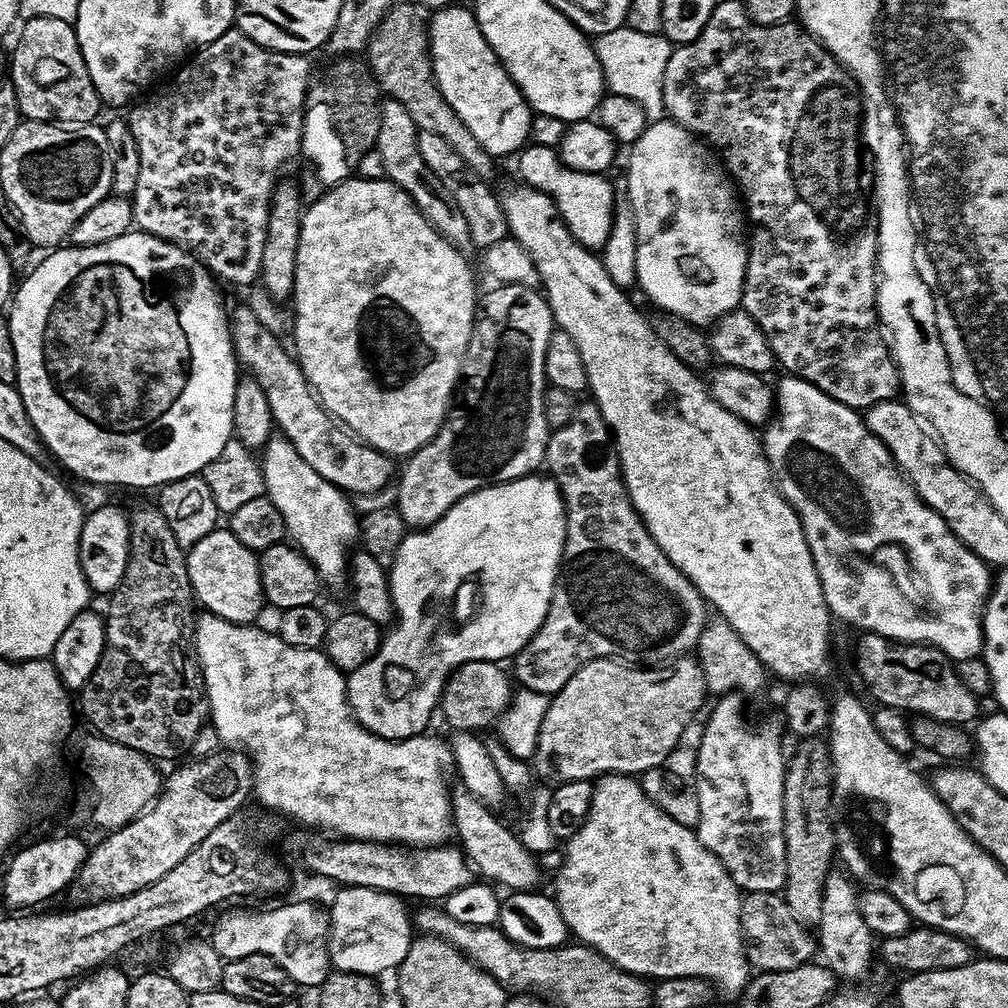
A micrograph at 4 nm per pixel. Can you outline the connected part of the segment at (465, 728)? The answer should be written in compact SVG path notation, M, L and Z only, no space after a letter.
M470 661L460 668L456 669L447 682L444 683L444 693L440 695L440 703L438 705L439 715L444 715L444 720L449 724L449 729L457 732L470 732L473 734L483 733L483 728L490 729L497 723L500 716L507 711L509 704L514 695L514 684L508 676L503 672L501 665L497 661Z

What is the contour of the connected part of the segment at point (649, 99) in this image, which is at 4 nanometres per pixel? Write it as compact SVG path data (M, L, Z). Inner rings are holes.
M625 26L595 37L594 47L607 91L633 100L649 121L661 119L665 115L662 78L673 50L670 41L662 34L638 34L638 30Z

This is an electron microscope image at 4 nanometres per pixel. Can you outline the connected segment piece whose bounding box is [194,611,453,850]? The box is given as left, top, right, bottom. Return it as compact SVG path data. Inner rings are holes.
M201 611L200 617L196 620L196 648L194 644L194 656L198 661L199 671L204 677L204 694L208 698L208 711L210 713L210 724L216 728L217 736L221 742L223 742L229 749L239 750L244 753L252 762L252 790L255 799L260 799L259 807L267 810L269 813L277 814L281 812L284 816L289 816L292 820L297 820L297 825L308 826L304 824L313 824L316 828L329 828L332 834L335 834L340 838L347 838L350 840L372 840L375 844L391 844L393 846L407 846L409 849L415 850L417 848L435 848L443 845L447 836L450 836L450 829L452 825L452 810L451 802L449 800L450 784L444 781L444 763L447 765L450 760L450 748L447 743L444 744L440 740L435 740L434 737L428 736L429 734L421 734L419 736L411 736L405 740L387 740L381 736L375 736L372 732L367 732L362 725L357 722L355 716L352 715L352 708L348 704L348 682L345 673L340 671L328 660L327 654L317 648L295 648L292 645L287 645L275 631L263 632L262 629L256 628L252 624L235 624L234 622L226 622L226 618L218 618L212 612Z

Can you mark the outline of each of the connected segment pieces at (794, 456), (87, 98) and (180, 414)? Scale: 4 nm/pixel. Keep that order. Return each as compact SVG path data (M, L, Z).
M784 374L784 377L774 384L774 415L767 424L763 425L762 451L765 459L768 460L772 479L779 488L781 496L798 514L820 579L824 601L829 612L839 623L841 620L844 624L853 624L854 627L860 628L856 630L861 633L873 632L879 636L885 636L888 640L896 640L899 644L928 644L931 648L944 653L953 662L965 660L981 651L980 617L994 579L989 565L985 564L982 558L978 558L978 554L970 551L946 526L944 519L921 500L915 488L908 483L908 477L897 468L895 460L888 452L888 447L865 426L864 419L857 409L830 398L830 394L818 390L818 386L806 382L800 376Z
M30 16L19 25L20 37L16 40L16 49L12 52L12 73L10 79L16 87L18 94L18 106L20 107L21 117L30 120L54 120L57 124L87 124L97 119L96 115L102 111L102 105L98 94L94 90L94 82L90 82L90 70L86 70L86 62L82 58L82 50L78 46L75 27L69 21L62 18L50 18L49 16Z
M133 230L122 234L118 238L110 238L110 242L102 242L98 246L60 246L55 250L49 251L45 256L48 257L21 284L19 281L18 287L10 300L12 312L7 313L7 318L10 326L10 338L14 338L14 358L18 362L15 386L20 392L22 402L26 406L26 414L30 416L30 422L40 435L40 442L44 445L47 455L49 457L52 455L70 475L77 476L80 480L89 480L92 484L121 484L124 488L153 488L153 490L156 490L163 485L174 482L178 478L203 473L206 465L222 454L223 447L226 446L228 440L233 439L232 411L234 410L234 392L238 379L236 351L232 348L232 335L228 329L229 313L226 308L224 312L224 304L220 301L220 292L216 289L218 287L216 277L192 253L181 248L180 245L172 244L169 240L163 240L155 236L154 233L143 230Z

